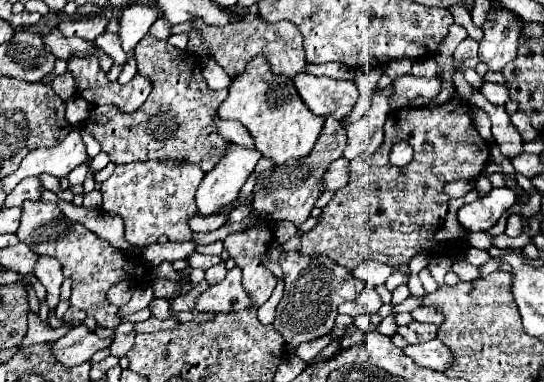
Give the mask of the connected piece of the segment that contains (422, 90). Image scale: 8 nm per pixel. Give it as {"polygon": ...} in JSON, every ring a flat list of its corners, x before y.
{"polygon":[[403,75,393,81,393,95,391,95,391,109,405,107,413,97,429,97,435,99,441,91,441,81,437,77,413,77]]}

